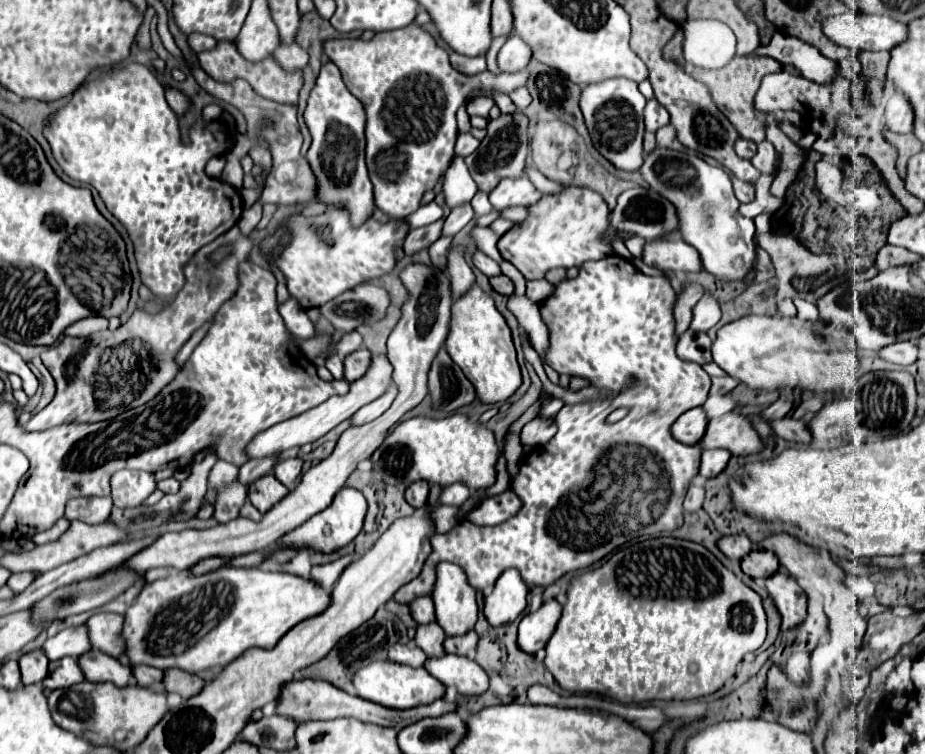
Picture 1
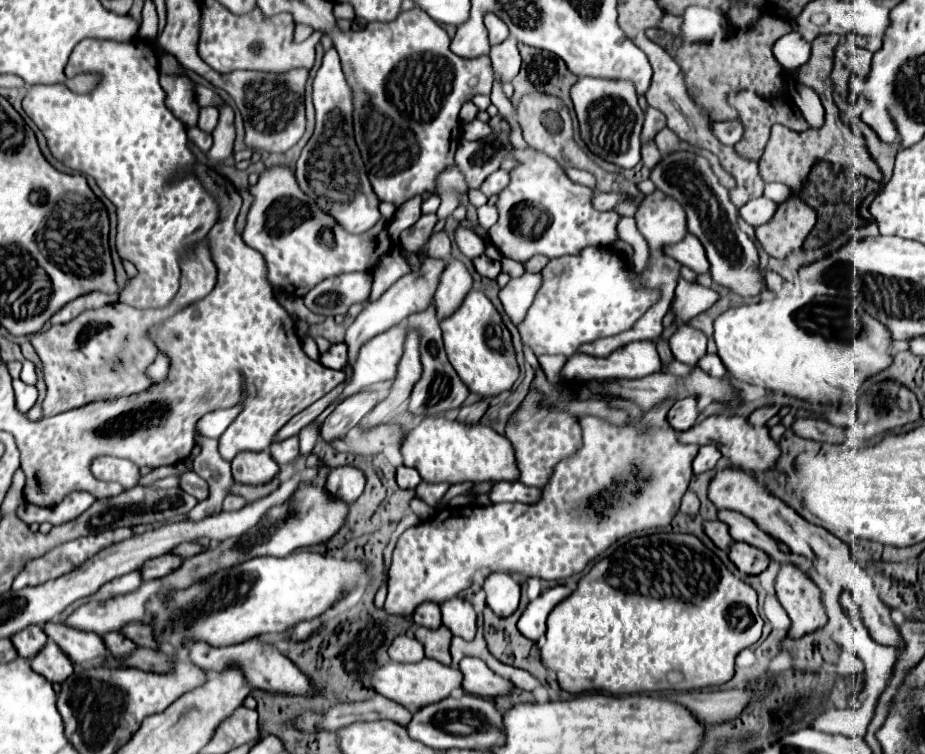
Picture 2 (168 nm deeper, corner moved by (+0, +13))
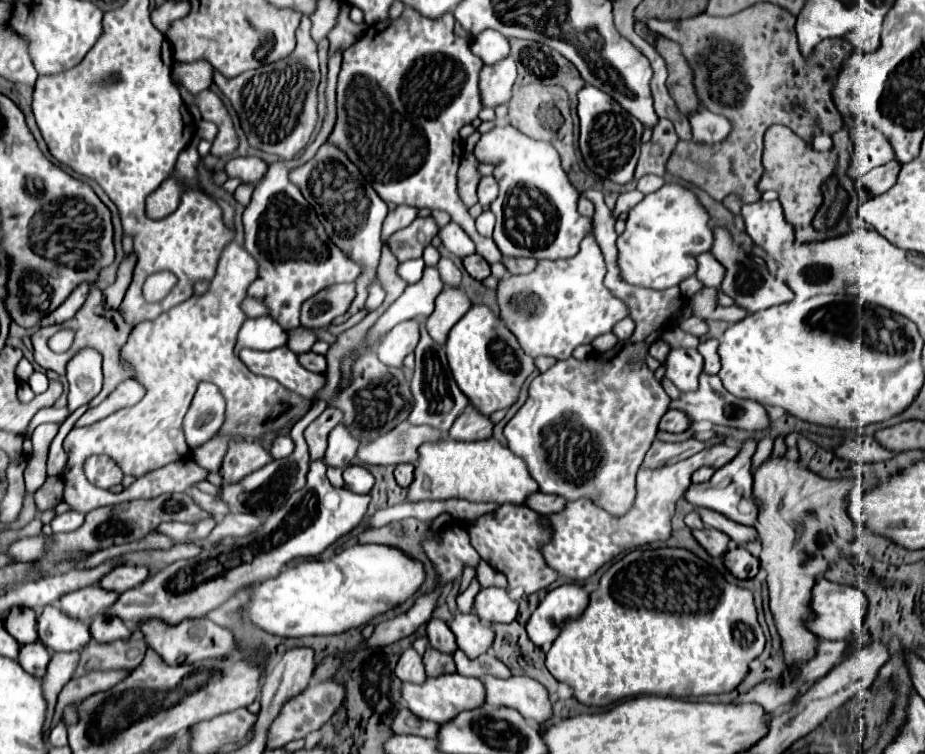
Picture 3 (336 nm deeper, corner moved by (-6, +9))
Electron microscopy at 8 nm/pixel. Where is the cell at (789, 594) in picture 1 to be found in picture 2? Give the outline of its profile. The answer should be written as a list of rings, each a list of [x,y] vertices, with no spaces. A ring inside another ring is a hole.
[[[780,566],[776,576],[776,594],[792,620],[788,632],[790,638],[800,638],[826,624],[828,618],[820,602],[818,586],[796,566]]]

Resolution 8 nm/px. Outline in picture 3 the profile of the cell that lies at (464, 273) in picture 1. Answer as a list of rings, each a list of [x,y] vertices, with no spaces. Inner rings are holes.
[[[444,288],[436,298],[436,308],[426,320],[426,330],[436,344],[444,344],[450,328],[468,312],[468,296],[460,288]]]

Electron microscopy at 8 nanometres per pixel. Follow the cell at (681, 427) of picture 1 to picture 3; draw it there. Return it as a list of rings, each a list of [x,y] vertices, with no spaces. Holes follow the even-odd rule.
[[[668,410],[660,424],[658,424],[658,430],[664,430],[664,432],[684,432],[686,428],[690,426],[690,420],[684,412],[680,410]]]

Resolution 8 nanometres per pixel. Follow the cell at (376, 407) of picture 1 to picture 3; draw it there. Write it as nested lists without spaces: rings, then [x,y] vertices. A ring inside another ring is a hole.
[[[338,424],[338,428],[334,428],[328,436],[328,450],[324,454],[324,462],[332,468],[346,468],[356,456],[356,450],[358,442],[350,436],[344,424]]]

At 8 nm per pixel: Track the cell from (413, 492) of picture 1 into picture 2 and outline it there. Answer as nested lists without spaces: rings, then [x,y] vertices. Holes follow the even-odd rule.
[[[400,466],[398,472],[396,472],[396,482],[398,482],[400,488],[414,490],[422,482],[422,478],[420,478],[420,474],[416,470],[412,470],[408,466]]]

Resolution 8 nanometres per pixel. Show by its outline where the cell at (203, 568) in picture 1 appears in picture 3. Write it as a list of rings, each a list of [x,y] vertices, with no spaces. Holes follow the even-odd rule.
[[[116,566],[98,582],[98,586],[104,590],[122,594],[130,588],[136,588],[146,578],[148,578],[148,570],[144,566]]]

